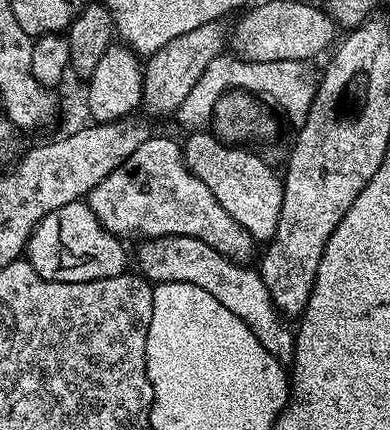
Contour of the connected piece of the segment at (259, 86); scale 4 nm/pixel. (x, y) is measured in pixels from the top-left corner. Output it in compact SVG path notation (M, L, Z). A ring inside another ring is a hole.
M221 55L213 59L209 67L205 67L205 72L201 74L201 79L197 79L193 91L185 95L181 107L175 110L174 120L179 120L184 125L184 130L206 130L212 124L215 105L225 93L232 91L250 93L270 103L276 110L279 108L292 121L292 126L298 127L305 123L309 115L309 107L315 98L317 84L316 74L311 74L311 65L307 61L251 62L243 60L239 55L227 56Z

